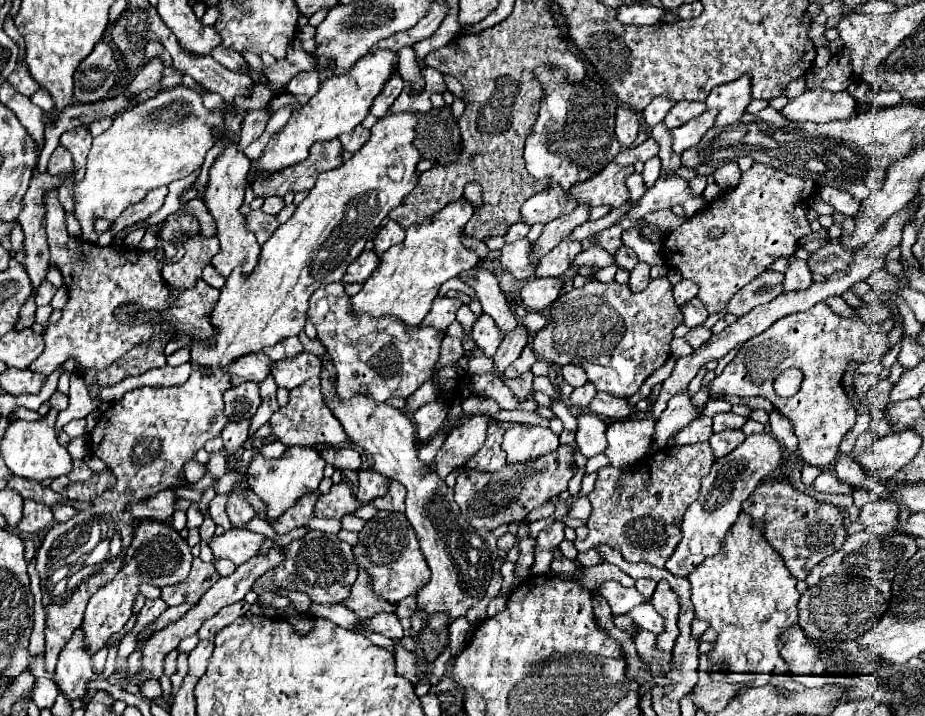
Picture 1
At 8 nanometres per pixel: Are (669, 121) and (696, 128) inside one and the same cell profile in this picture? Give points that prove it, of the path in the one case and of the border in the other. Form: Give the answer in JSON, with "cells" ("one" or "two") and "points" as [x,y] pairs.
{"cells":"two","points":[[669,129],[682,126],[688,120],[703,114],[707,109]]}

